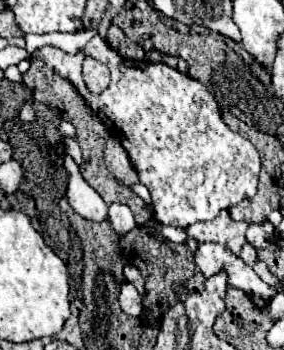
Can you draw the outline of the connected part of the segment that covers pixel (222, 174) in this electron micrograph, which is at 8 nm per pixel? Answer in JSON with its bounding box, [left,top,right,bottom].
[39,34,261,228]

